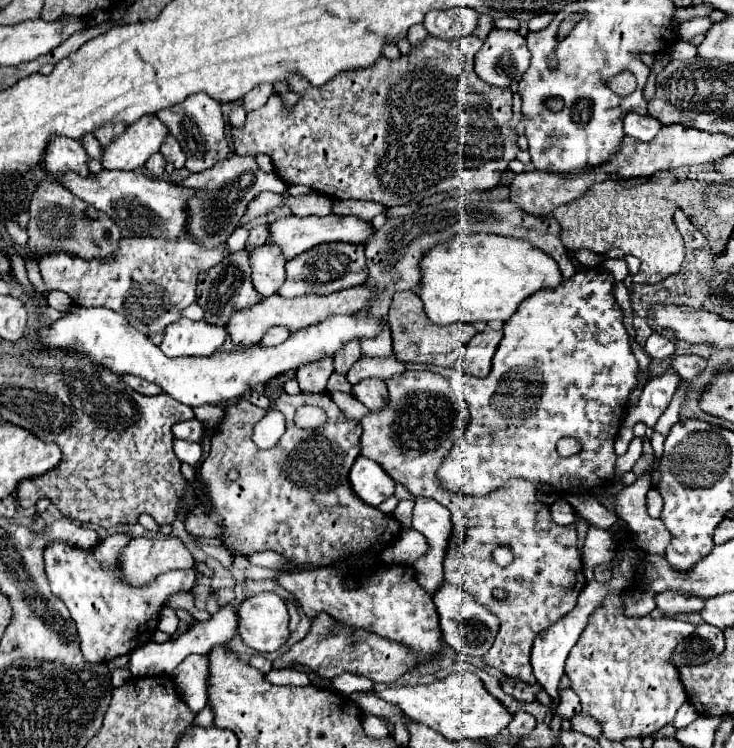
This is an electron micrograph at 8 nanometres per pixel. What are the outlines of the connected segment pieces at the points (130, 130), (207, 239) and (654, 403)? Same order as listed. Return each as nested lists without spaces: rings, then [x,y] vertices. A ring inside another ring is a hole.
[[[154,113],[144,115],[128,125],[122,135],[114,137],[108,147],[102,147],[102,167],[122,171],[142,169],[146,159],[160,149],[166,135],[166,127]]]
[[[238,155],[222,159],[206,171],[190,173],[178,185],[184,185],[184,187],[190,187],[196,191],[192,195],[192,199],[186,201],[186,211],[190,211],[188,213],[190,221],[186,221],[186,229],[188,229],[186,235],[192,237],[196,243],[200,243],[206,249],[222,247],[228,241],[228,237],[238,227],[240,219],[246,215],[250,201],[258,193],[262,193],[262,191],[272,191],[272,193],[280,193],[280,195],[288,193],[288,185],[276,173],[264,173],[258,167],[254,157],[238,157]]]
[[[668,369],[668,373],[658,379],[650,379],[648,385],[644,387],[640,403],[628,407],[628,411],[622,415],[622,423],[626,427],[634,427],[636,423],[644,423],[652,427],[670,405],[676,387],[678,387],[678,373],[672,369]]]

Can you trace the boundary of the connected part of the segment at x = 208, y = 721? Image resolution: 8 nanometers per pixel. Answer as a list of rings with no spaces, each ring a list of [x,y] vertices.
[[[206,705],[204,709],[198,712],[193,723],[195,726],[201,727],[210,727],[214,725],[214,714],[212,713],[211,707]]]

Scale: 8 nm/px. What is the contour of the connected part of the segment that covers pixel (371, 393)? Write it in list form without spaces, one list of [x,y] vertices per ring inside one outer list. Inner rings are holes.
[[[364,379],[352,387],[352,393],[358,401],[362,401],[370,411],[380,411],[386,405],[388,391],[382,379]]]

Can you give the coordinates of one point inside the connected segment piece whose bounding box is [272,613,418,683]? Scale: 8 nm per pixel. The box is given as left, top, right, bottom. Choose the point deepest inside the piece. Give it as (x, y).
(345, 651)

